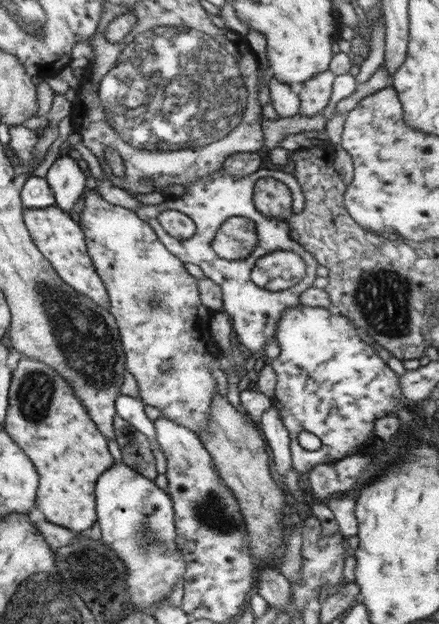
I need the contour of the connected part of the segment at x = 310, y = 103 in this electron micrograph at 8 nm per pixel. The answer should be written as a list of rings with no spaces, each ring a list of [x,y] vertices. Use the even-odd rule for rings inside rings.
[[[328,69],[305,81],[298,93],[299,113],[308,117],[322,113],[331,99],[335,77],[336,75]]]

